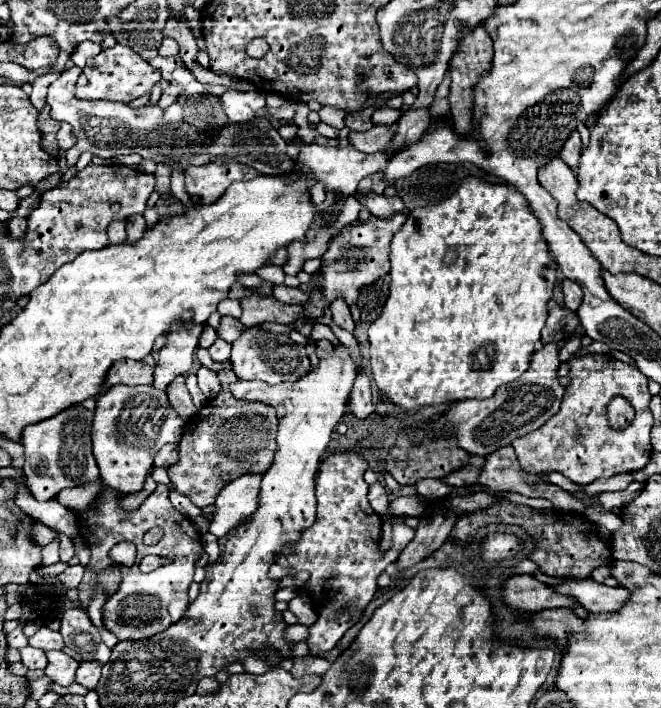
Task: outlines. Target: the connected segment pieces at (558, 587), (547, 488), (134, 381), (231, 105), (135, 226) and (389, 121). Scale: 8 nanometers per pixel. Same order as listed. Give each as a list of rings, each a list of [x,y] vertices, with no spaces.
[[[592,578],[588,580],[568,580],[560,584],[550,584],[558,594],[574,598],[588,612],[612,612],[618,610],[628,600],[626,588],[610,588]]]
[[[506,446],[506,448],[502,448],[502,450],[498,450],[486,458],[484,470],[480,474],[480,484],[486,486],[488,490],[496,490],[496,492],[518,492],[518,494],[528,496],[528,498],[546,498],[554,504],[554,508],[564,510],[564,512],[584,512],[584,504],[580,500],[576,500],[572,494],[564,492],[558,486],[546,484],[540,476],[532,476],[532,474],[524,472],[518,464],[518,458],[516,458],[512,446]]]
[[[120,360],[116,362],[104,382],[104,390],[126,384],[126,386],[138,386],[138,384],[152,384],[154,382],[154,366],[146,366],[136,360]]]
[[[230,88],[220,96],[220,102],[230,122],[248,122],[250,118],[254,118],[258,108],[266,106],[266,92],[262,90],[240,92]]]
[[[132,216],[132,218],[128,218],[128,222],[126,222],[126,230],[128,230],[128,240],[126,242],[132,244],[134,242],[138,242],[140,238],[142,238],[142,234],[144,234],[144,230],[146,230],[146,222],[144,222],[144,216]]]
[[[384,106],[384,108],[380,108],[380,110],[374,110],[372,122],[374,122],[374,124],[386,124],[386,126],[392,126],[400,116],[402,116],[402,110],[400,110],[400,108]]]

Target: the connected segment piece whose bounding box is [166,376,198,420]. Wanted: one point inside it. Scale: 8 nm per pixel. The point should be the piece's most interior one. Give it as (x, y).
(178, 394)

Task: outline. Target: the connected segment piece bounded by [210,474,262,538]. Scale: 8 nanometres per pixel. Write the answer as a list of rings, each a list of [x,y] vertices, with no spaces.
[[[244,474],[230,482],[216,498],[216,514],[210,522],[210,532],[216,538],[228,534],[244,518],[248,518],[260,502],[262,474]]]

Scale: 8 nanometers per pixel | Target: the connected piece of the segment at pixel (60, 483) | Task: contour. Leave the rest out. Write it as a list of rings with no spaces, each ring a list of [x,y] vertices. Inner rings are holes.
[[[72,406],[54,418],[42,420],[24,428],[22,444],[24,444],[24,476],[28,490],[36,500],[50,500],[60,490],[80,486],[86,482],[94,482],[98,478],[98,466],[92,456],[92,428],[94,412],[84,406]]]

